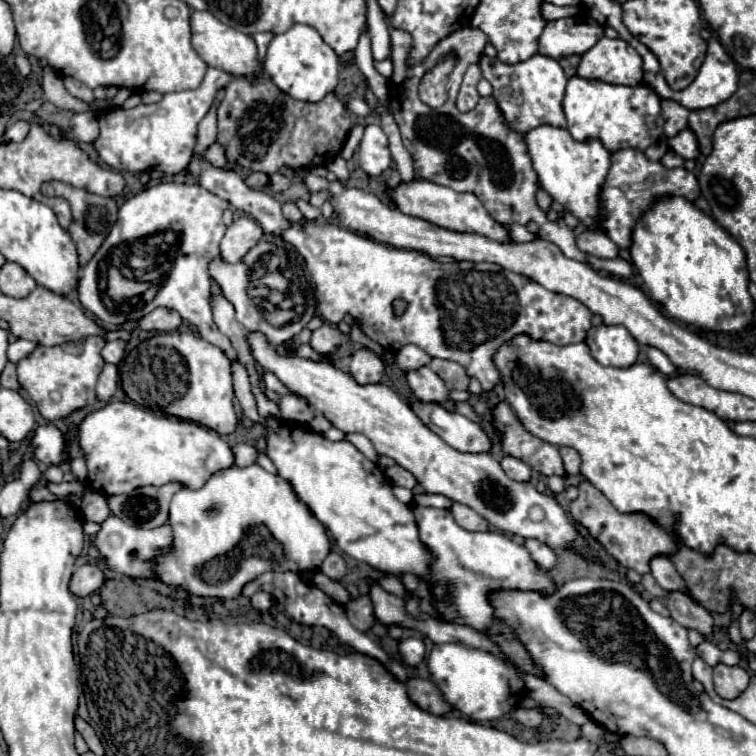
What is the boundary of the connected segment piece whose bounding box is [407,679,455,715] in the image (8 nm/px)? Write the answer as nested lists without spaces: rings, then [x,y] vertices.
[[[411,679],[407,681],[407,685],[411,691],[411,699],[415,699],[415,703],[419,703],[419,707],[423,707],[425,711],[431,711],[433,715],[447,715],[455,709],[451,703],[445,701],[445,697],[433,681]]]

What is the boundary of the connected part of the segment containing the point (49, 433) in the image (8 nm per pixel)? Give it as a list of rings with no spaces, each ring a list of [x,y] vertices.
[[[41,425],[33,435],[33,453],[39,461],[47,465],[59,465],[65,457],[65,441],[57,427]]]

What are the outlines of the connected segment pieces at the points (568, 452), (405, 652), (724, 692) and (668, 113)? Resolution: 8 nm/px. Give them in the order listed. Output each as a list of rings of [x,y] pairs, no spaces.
[[[561,447],[561,457],[563,457],[563,465],[565,465],[565,471],[567,475],[577,475],[581,471],[581,457],[575,449],[571,447]]]
[[[415,637],[403,639],[399,643],[399,653],[401,653],[403,663],[415,667],[425,659],[425,643],[423,643],[423,639],[415,639]]]
[[[717,665],[713,669],[713,683],[715,691],[723,699],[737,699],[749,685],[749,675],[741,667],[727,667],[727,665]]]
[[[663,101],[663,119],[665,119],[665,137],[671,139],[675,137],[679,131],[687,129],[687,117],[689,111],[685,107],[681,107],[675,101]]]

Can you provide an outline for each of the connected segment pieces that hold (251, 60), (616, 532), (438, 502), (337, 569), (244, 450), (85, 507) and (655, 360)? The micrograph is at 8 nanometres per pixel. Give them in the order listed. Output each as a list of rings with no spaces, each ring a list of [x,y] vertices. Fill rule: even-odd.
[[[191,11],[191,45],[207,65],[219,67],[221,71],[227,71],[231,75],[257,75],[259,71],[259,61],[255,59],[255,41],[249,35],[243,35],[241,31],[227,27],[209,11]]]
[[[581,481],[579,497],[571,503],[569,513],[577,523],[581,523],[589,531],[589,535],[593,539],[597,539],[603,545],[603,549],[609,555],[613,555],[623,567],[635,569],[641,575],[651,571],[649,563],[653,557],[659,557],[659,555],[673,557],[677,553],[673,539],[657,523],[653,523],[645,515],[623,515],[623,513],[619,513],[611,505],[611,501],[597,487],[593,487],[589,481]]]
[[[423,493],[423,495],[415,495],[413,499],[415,505],[425,505],[425,507],[437,507],[437,509],[451,509],[451,499],[443,497],[443,495],[431,495],[431,493]]]
[[[335,551],[331,555],[327,555],[327,559],[321,565],[321,573],[325,573],[329,579],[339,581],[345,575],[345,563],[343,563],[341,555]]]
[[[239,443],[233,447],[233,455],[235,455],[235,467],[247,467],[247,465],[253,465],[255,459],[257,459],[257,449],[251,447],[251,445],[245,445],[245,443]]]
[[[87,489],[81,501],[81,513],[85,521],[95,521],[95,523],[103,523],[109,517],[109,505],[107,505],[107,497]]]
[[[647,347],[645,349],[645,353],[647,353],[647,357],[649,357],[649,361],[651,361],[651,365],[653,367],[657,367],[663,375],[667,375],[667,377],[673,377],[675,373],[677,373],[677,367],[659,351],[659,349],[653,349],[653,347]]]

